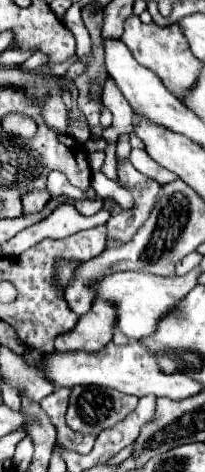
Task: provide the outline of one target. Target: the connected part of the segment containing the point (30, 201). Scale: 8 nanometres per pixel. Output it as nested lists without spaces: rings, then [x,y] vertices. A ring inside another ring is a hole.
[[[47,188],[27,192],[27,194],[21,196],[21,200],[23,200],[23,210],[27,212],[27,208],[43,208],[43,206],[49,202],[49,198],[51,198],[51,194],[49,194]]]

